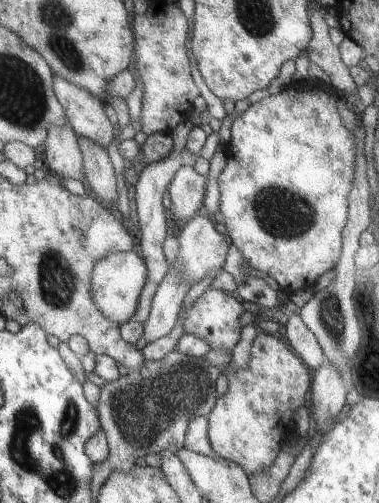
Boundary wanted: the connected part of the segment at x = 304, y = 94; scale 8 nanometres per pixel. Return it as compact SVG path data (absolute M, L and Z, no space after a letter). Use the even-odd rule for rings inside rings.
M297 84L287 85L283 90L275 95L267 96L260 99L249 106L239 118L234 119L231 125L232 137L225 146L226 166L223 168L217 184L221 193L220 211L225 218L222 228L231 237L232 244L237 246L237 251L243 254L244 264L251 266L251 269L261 270L271 275L278 282L282 291L289 295L297 290L313 290L315 280L327 272L329 268L335 266L335 262L339 262L339 254L341 254L341 230L345 230L347 224L347 194L350 194L354 188L355 178L355 161L358 156L358 147L355 144L355 134L345 130L341 120L339 120L340 112L335 108L335 98L329 96L329 92L317 88L317 85L311 86L309 90L297 88Z

